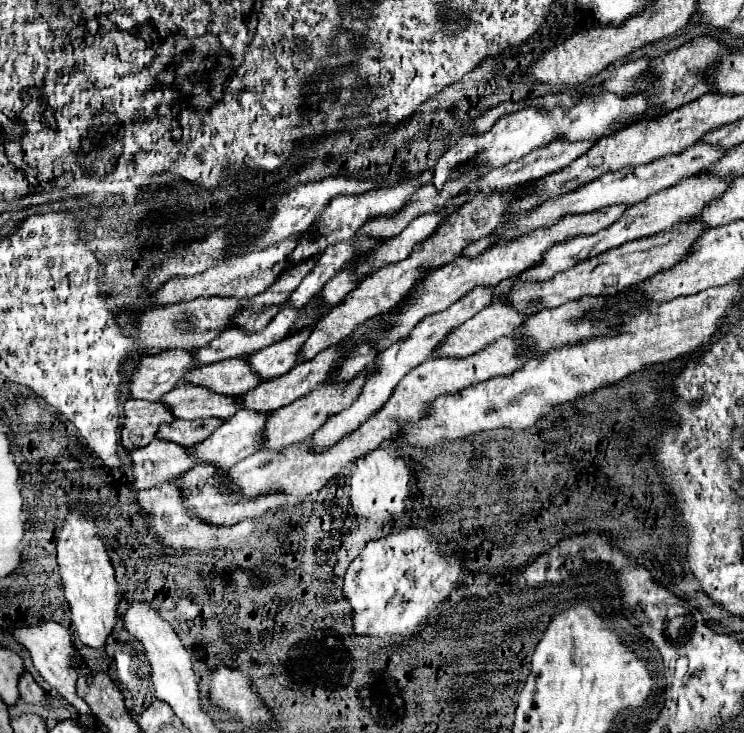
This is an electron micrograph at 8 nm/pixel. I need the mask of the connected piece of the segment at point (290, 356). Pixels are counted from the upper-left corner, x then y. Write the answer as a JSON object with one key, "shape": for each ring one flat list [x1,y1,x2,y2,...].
{"shape":[[307,328,307,332,299,332,299,336,287,336,281,342,261,348,259,352,247,354,245,360,251,364,253,372,261,380,271,380,271,378,283,376,295,366,295,356,299,356,299,348,307,340,309,332,311,332,311,328]]}

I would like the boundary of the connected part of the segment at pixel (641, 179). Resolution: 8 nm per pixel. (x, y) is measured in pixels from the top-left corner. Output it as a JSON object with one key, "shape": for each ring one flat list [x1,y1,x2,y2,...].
{"shape":[[695,144,693,148,687,148,679,154,657,158,651,164,631,166,631,168,623,168,619,172,607,172,599,180,593,180,591,184,585,184,583,188,577,188,575,192,569,192,567,196,559,196,559,200,551,200,551,204,543,204,543,208,539,208,539,212,531,212,531,216,523,216,523,220,511,220,511,224,507,224,507,240,515,238,515,236,523,236,523,232,531,232,531,228,541,228,543,224,555,224,555,220,559,220,559,216,565,216,565,214,593,212,597,208,611,206,611,204,631,206,631,204,643,202,647,196,661,192,665,188,671,188,677,182,681,182,683,178,701,174,705,168,715,164,715,160,719,160,723,154,725,154,725,150,721,150,721,148,709,148,709,144]]}

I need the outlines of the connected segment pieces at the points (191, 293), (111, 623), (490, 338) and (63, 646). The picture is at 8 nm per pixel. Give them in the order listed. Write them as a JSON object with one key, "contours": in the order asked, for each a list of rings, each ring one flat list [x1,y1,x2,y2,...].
{"contours":[[[285,240,283,244,275,244,261,252,251,252,245,256,223,260,217,266,209,268,205,274,187,276,187,278,171,278,155,292,155,298,151,300,151,304,167,306,167,304,177,304,177,302,187,302,199,296,205,296,205,298,221,296,221,298,237,298,237,300,257,296,259,292,265,292,279,278,279,274,287,268,287,256,291,248,295,248,295,242,297,240]],[[71,512,57,536,57,562,75,632,85,646,99,650,105,646,107,636,115,628,121,598,117,592,111,560,97,532,95,518,81,518,77,512]],[[493,302,483,312,479,312,479,316,473,316,467,320,467,324,461,324,455,332,451,332,451,336,441,342,443,346,435,356,465,358,477,354,501,336,509,336,517,326,521,326,521,320,523,316,519,316,509,304]],[[45,622,45,624,39,624,39,626,25,626,25,628,15,628,13,630,13,636,19,644,23,644,31,658,33,658,33,664,35,668,39,670,39,674,43,676,43,680,55,688,63,700,67,700,75,710,79,710,79,714,87,714,87,716,93,716,91,708,87,706,87,702,83,702,77,692,75,692,75,684,77,684,77,666,81,664,79,660,79,654,71,642,71,634,65,626,57,624,57,622]]]}

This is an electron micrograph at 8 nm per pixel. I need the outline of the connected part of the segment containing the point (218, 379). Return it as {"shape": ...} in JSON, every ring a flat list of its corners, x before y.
{"shape":[[231,358,221,360,219,364,207,364,207,366,195,366,185,372,181,378,185,384,203,386,223,396,237,396,239,392,247,392,261,384,261,380,255,380,251,376,251,368,243,364,243,358]]}

